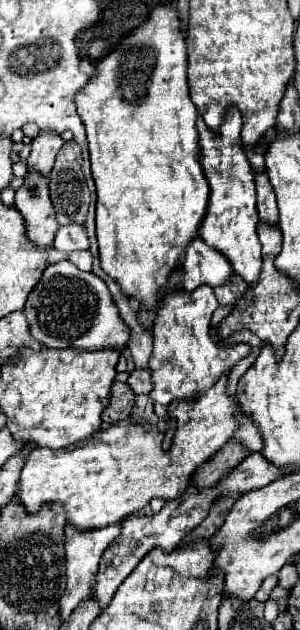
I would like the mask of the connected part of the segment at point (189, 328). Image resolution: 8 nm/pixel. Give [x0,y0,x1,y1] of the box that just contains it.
[149,285,251,449]

